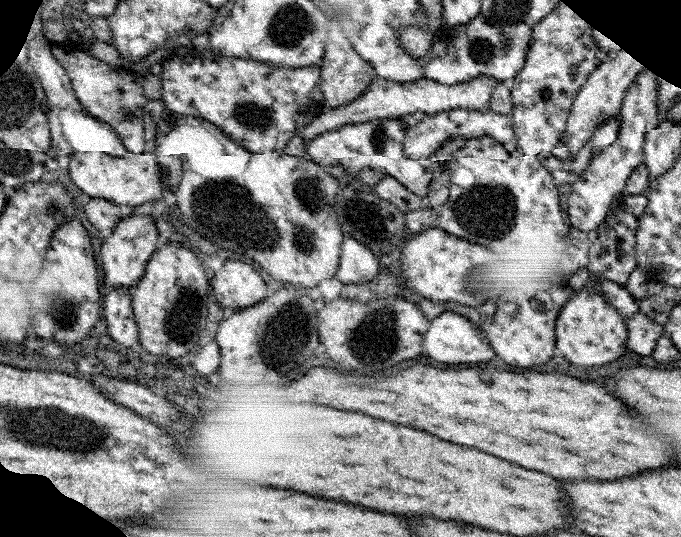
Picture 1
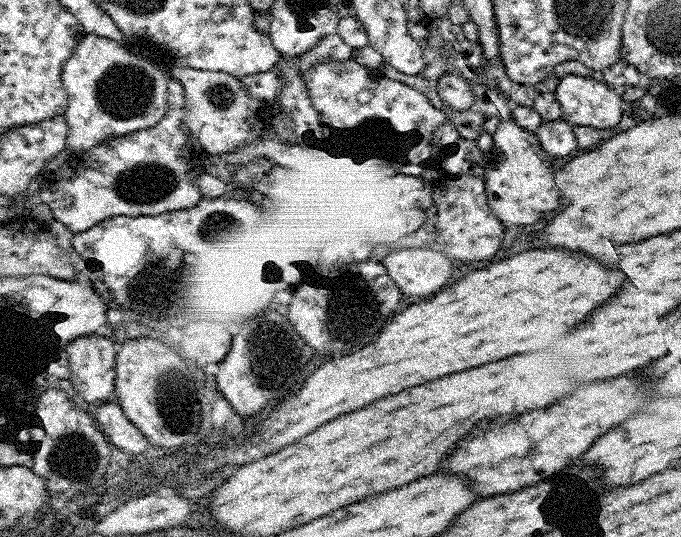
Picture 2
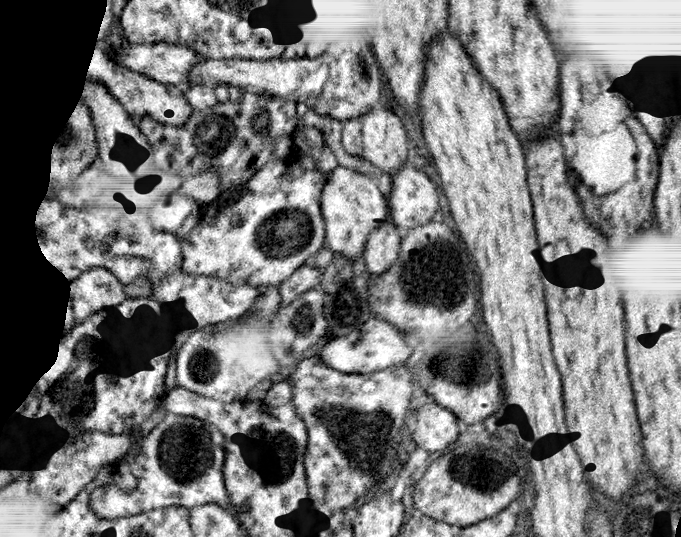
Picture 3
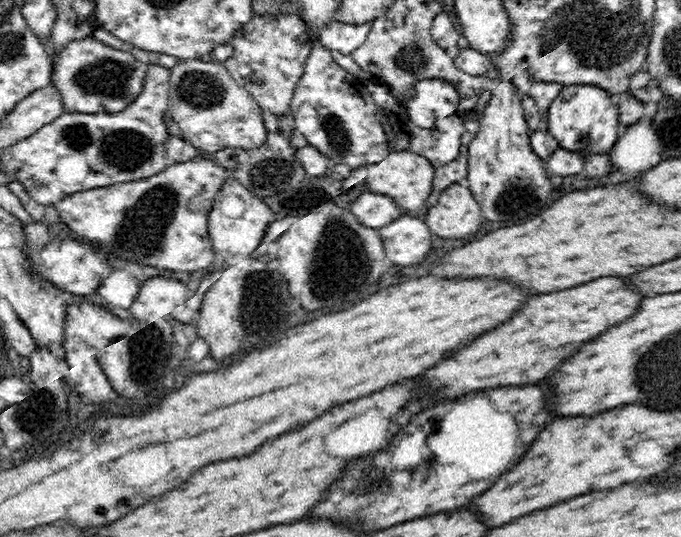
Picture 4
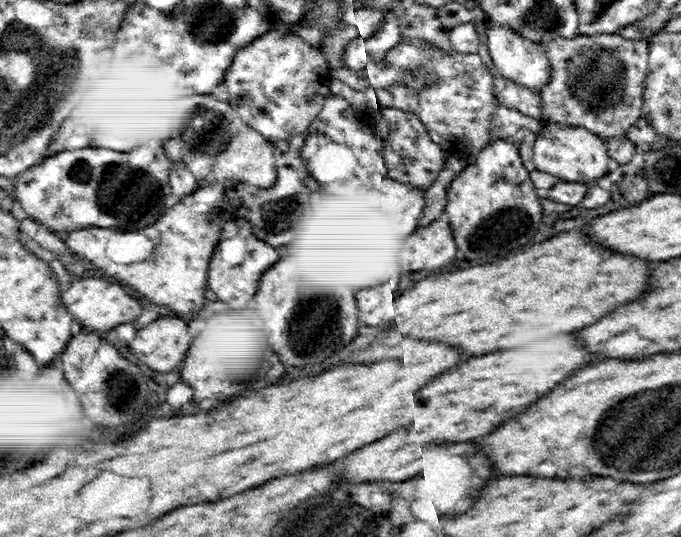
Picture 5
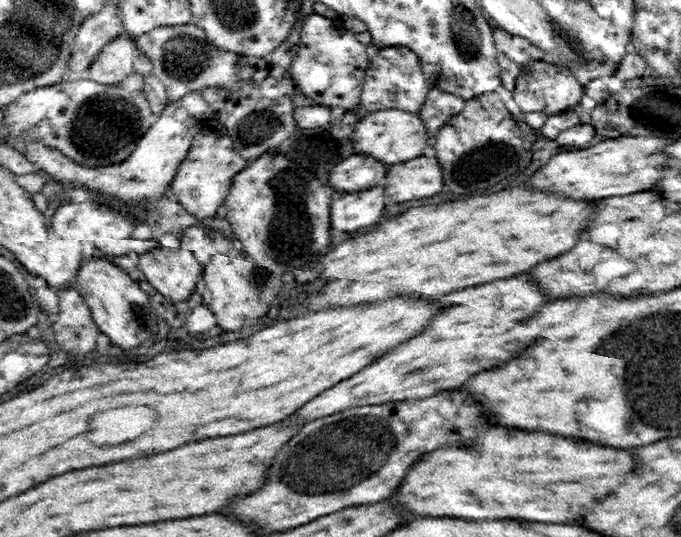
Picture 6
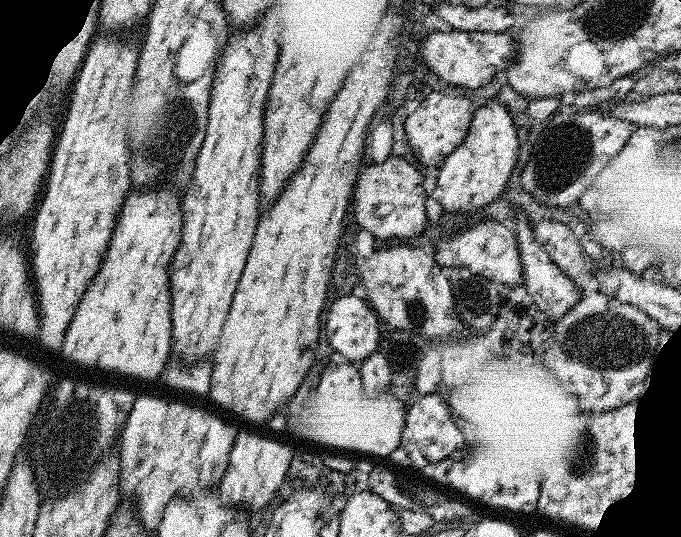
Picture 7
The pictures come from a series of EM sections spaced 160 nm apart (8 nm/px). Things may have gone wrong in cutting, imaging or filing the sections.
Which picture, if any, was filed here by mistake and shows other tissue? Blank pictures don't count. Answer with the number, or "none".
none

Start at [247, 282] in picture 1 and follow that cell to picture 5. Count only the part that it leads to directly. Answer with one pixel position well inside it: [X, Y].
[165, 343]

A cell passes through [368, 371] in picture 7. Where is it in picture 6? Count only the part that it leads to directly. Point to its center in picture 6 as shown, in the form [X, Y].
[357, 173]

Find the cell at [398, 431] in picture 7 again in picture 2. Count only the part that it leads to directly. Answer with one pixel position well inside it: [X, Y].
[394, 207]

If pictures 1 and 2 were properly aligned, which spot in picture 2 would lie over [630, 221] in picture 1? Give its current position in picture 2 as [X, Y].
[482, 55]

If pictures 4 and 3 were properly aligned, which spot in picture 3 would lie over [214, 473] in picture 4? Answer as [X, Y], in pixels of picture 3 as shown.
[574, 422]

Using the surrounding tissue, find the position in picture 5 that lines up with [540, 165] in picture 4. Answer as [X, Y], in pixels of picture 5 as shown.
[532, 201]

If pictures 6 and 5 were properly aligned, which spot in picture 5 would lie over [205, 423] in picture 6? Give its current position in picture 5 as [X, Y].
[188, 488]

